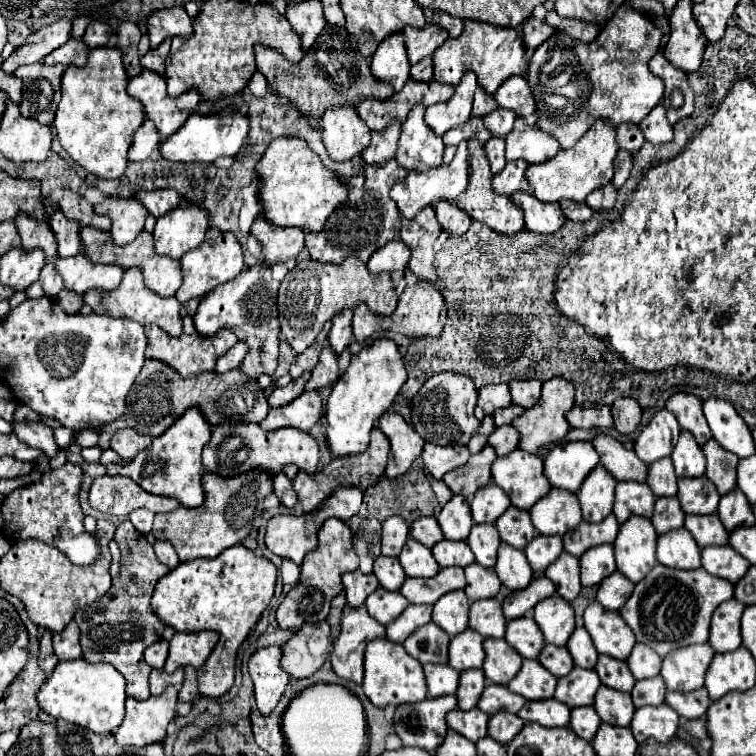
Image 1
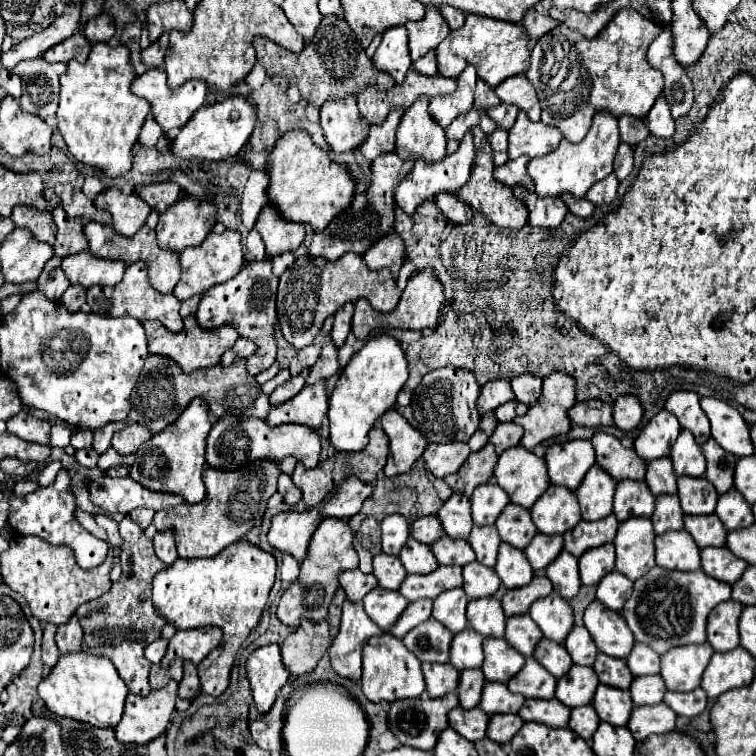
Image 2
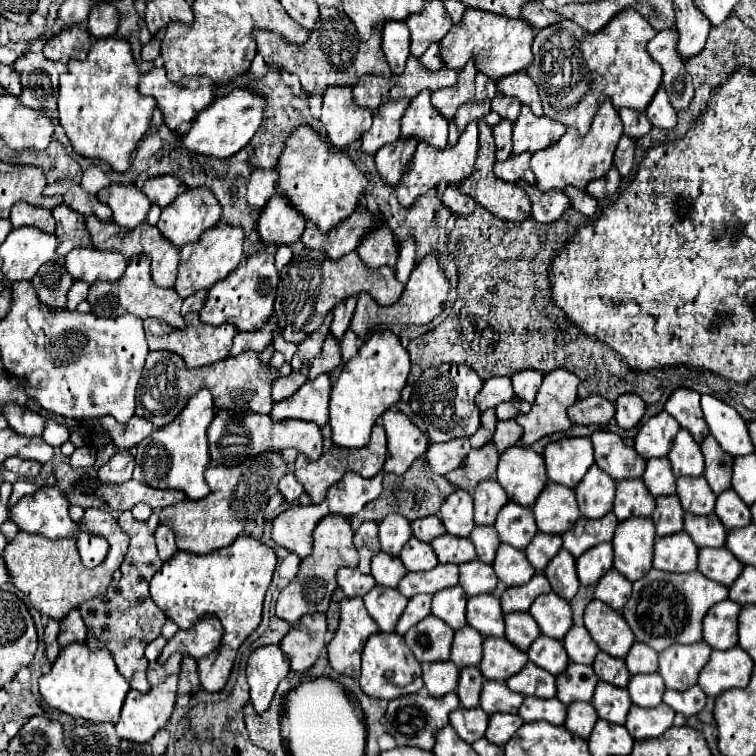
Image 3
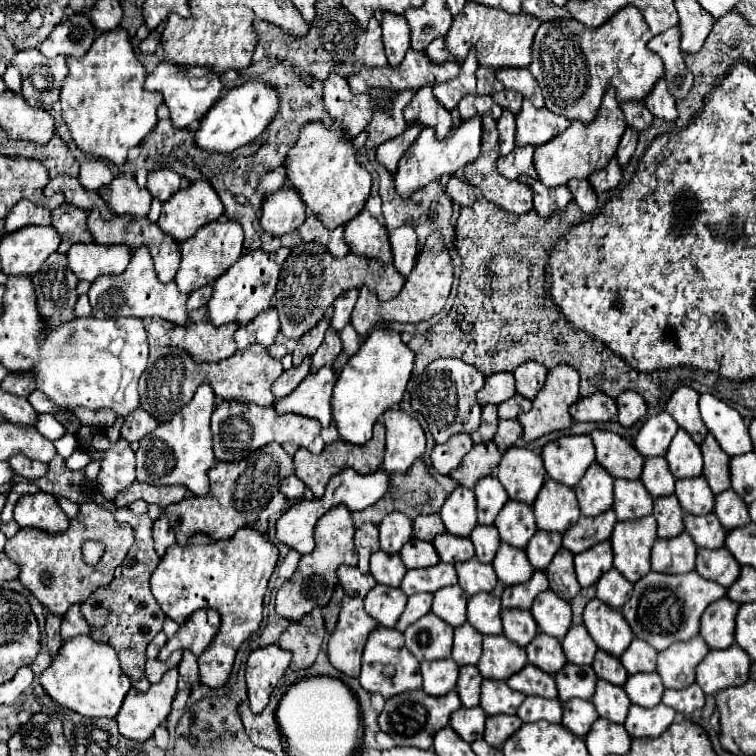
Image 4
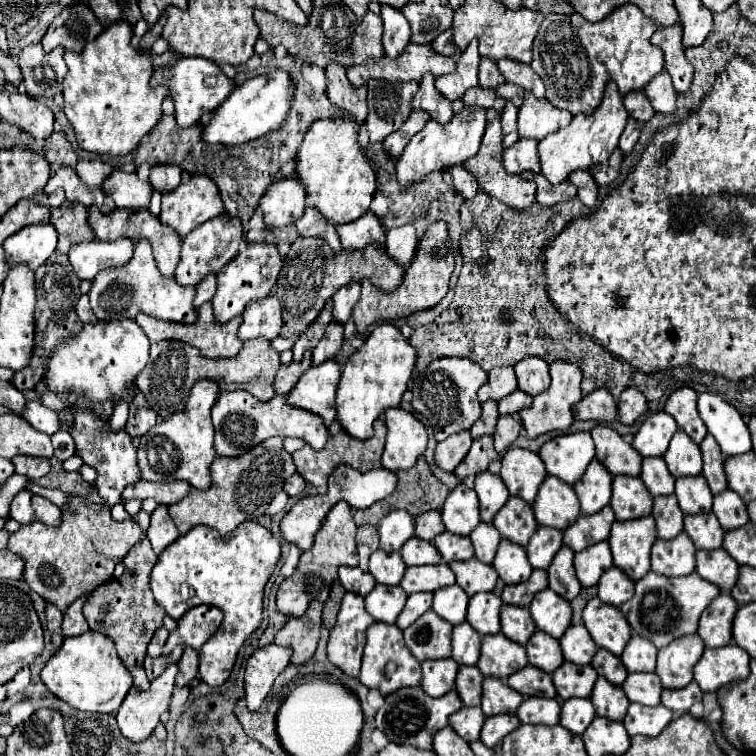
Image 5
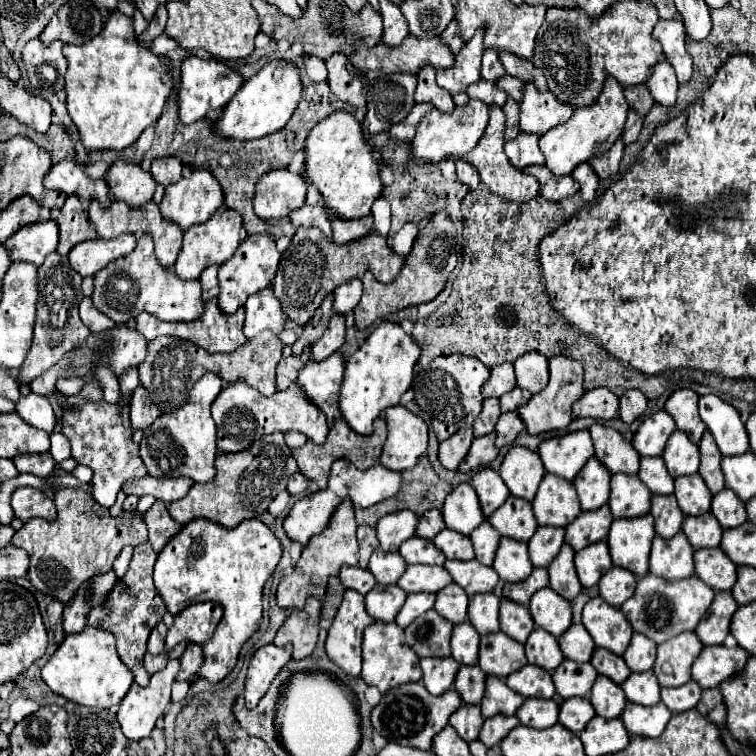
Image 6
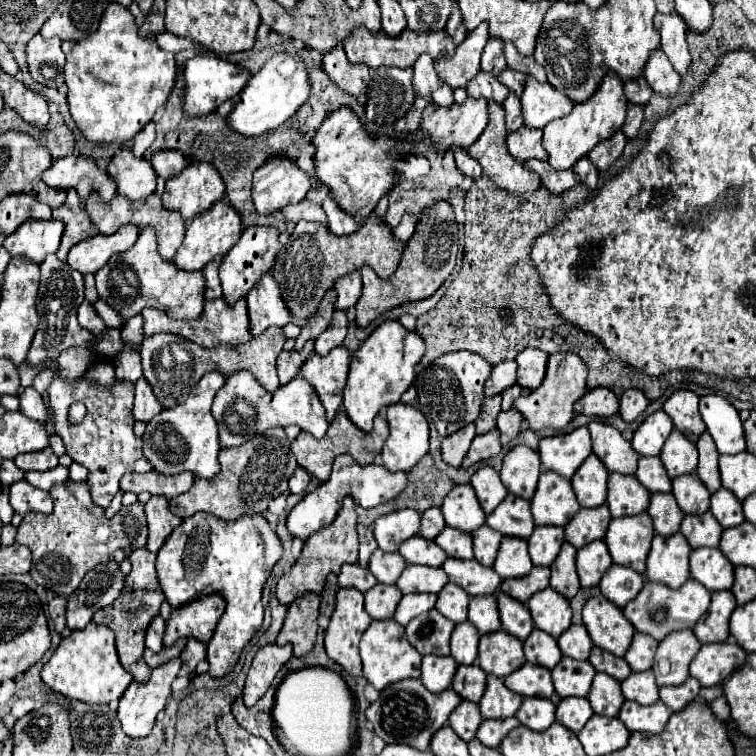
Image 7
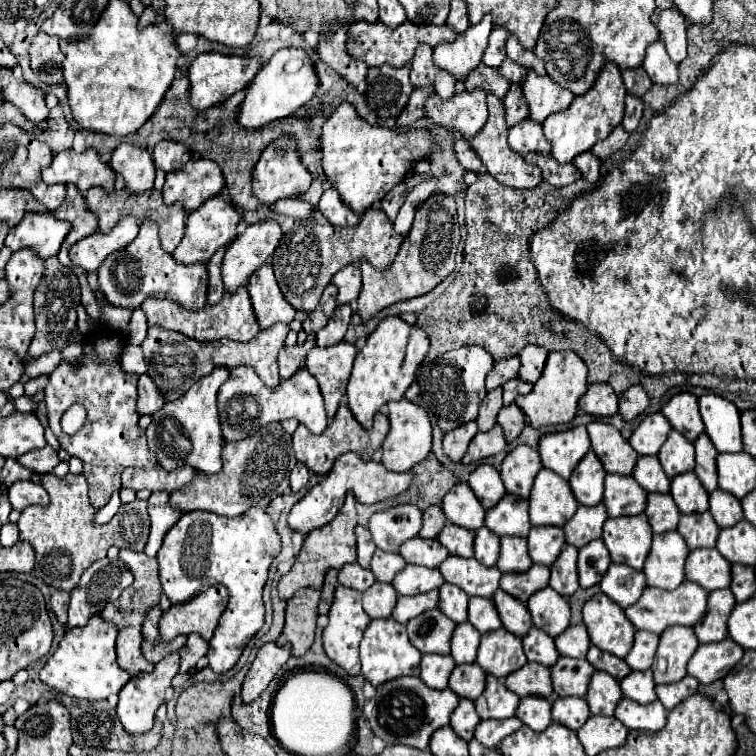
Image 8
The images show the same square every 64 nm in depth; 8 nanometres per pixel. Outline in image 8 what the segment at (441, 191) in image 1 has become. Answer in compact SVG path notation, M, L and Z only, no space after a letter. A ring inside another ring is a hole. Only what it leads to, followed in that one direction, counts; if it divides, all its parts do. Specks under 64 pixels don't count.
M482 88L472 92L464 90L448 100L440 100L436 94L432 94L428 96L424 108L426 116L430 116L436 124L446 128L450 126L456 134L462 136L474 136L488 118L486 92Z

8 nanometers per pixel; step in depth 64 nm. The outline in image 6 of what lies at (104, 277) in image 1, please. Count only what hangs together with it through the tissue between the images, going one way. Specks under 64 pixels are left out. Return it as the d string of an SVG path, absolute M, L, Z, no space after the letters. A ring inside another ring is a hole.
M122 234L112 240L86 240L72 248L68 254L70 266L80 276L94 276L98 270L108 266L112 260L120 256L128 256L136 248L136 236L134 234Z

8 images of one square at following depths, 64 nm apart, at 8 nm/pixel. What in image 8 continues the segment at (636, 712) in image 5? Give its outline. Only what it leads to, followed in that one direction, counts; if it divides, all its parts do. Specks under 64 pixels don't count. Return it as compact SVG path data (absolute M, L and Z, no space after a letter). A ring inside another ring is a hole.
M622 698L614 710L614 716L630 730L658 732L666 724L666 708L660 700L650 704L636 704L630 698Z

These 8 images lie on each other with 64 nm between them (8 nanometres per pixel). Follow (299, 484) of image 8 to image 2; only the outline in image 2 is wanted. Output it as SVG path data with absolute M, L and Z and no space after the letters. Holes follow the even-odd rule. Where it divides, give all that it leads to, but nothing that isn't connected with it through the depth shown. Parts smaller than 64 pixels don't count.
M288 474L280 476L280 480L278 480L278 492L284 496L284 502L288 502L288 504L296 504L302 498L300 488L292 482L292 476L288 476Z

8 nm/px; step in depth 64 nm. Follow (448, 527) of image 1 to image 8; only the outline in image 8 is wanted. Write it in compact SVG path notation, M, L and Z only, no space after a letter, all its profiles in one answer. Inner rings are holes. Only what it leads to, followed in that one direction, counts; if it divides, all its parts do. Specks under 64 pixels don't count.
M458 482L444 496L442 510L444 510L446 518L456 526L464 526L468 530L478 530L484 524L486 510L482 508L482 504L478 502L478 498L474 496L472 488L466 482Z

